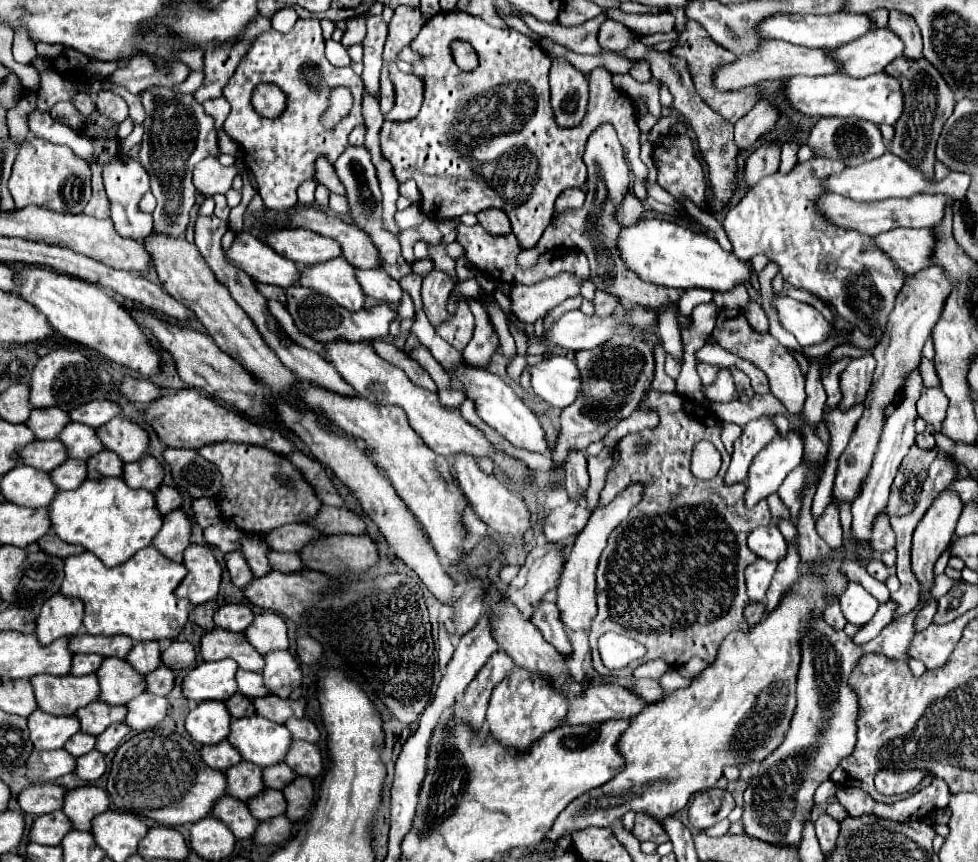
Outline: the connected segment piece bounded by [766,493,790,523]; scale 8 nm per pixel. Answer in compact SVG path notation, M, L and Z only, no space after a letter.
M777 493L771 494L766 498L767 503L769 505L772 520L776 523L781 519L790 519L790 514L787 507L783 504L783 502L778 497Z

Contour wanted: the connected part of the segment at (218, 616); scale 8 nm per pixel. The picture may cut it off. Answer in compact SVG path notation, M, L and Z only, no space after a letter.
M225 604L215 612L215 624L231 632L243 632L253 622L255 612L247 604Z

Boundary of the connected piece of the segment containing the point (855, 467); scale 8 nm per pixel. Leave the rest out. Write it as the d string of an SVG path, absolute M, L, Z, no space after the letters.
M923 268L921 272L909 276L907 284L899 292L895 300L895 308L889 314L885 332L881 342L873 348L873 356L877 360L877 368L873 372L873 384L871 390L863 402L865 410L863 416L859 418L855 432L845 448L845 452L839 456L839 466L837 466L837 476L835 476L835 486L833 486L833 502L851 502L857 498L869 468L873 464L873 456L877 452L877 444L881 440L881 428L885 424L885 408L893 404L895 392L901 390L901 384L905 382L905 376L913 372L919 366L921 360L921 348L925 340L929 338L933 324L937 322L943 302L949 296L951 286L941 268Z

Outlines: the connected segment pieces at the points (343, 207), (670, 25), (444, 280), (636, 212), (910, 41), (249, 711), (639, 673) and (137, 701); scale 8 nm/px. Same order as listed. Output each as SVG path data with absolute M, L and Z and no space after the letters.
M331 194L329 208L331 208L331 212L335 212L339 216L345 216L349 212L349 204L347 204L345 196L337 196L337 194Z
M617 8L607 10L607 16L611 20L627 24L631 30L641 32L641 34L655 34L655 32L671 32L675 28L675 20L671 12L661 12L661 14L623 14Z
M433 268L425 276L423 290L421 290L423 292L423 310L433 326L449 320L445 306L447 306L447 298L449 298L449 292L453 290L453 286L455 286L455 280L449 274L445 274L443 270Z
M627 192L617 214L615 220L619 220L623 226L631 226L635 220L639 220L643 214L643 204L633 196L633 192Z
M889 12L888 28L895 32L905 44L905 56L921 56L921 32L913 17L902 12Z
M235 694L225 704L227 704L227 708L229 708L229 712L231 712L233 718L245 718L245 716L253 716L255 714L253 702L247 696L243 696L243 694Z
M649 660L643 666L639 666L635 670L635 678L649 678L649 680L659 680L665 672L669 670L669 664L665 664L663 660Z
M149 692L133 698L129 704L129 714L125 718L125 724L135 730L135 732L141 732L141 730L151 730L155 728L159 722L165 720L171 704L167 698L163 696L153 696Z

